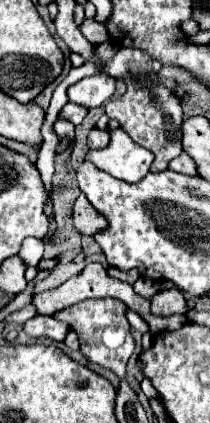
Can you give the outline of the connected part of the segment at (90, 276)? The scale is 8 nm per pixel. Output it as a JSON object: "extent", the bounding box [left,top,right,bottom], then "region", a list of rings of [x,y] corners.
{"extent":[31,264,187,336],"region":[[[87,264],[81,274],[69,278],[69,280],[67,280],[65,284],[61,284],[59,288],[47,290],[47,292],[43,292],[43,294],[33,294],[31,304],[37,308],[37,314],[51,314],[51,312],[57,312],[59,308],[71,306],[71,304],[75,304],[75,302],[79,302],[79,300],[85,300],[85,298],[107,298],[107,296],[125,302],[133,312],[137,312],[137,314],[149,324],[153,336],[157,336],[159,332],[179,330],[179,328],[187,322],[187,316],[155,316],[155,314],[151,312],[151,302],[149,302],[147,298],[139,296],[139,294],[133,290],[131,284],[121,282],[121,280],[117,280],[117,278],[111,278],[101,264]]]}

